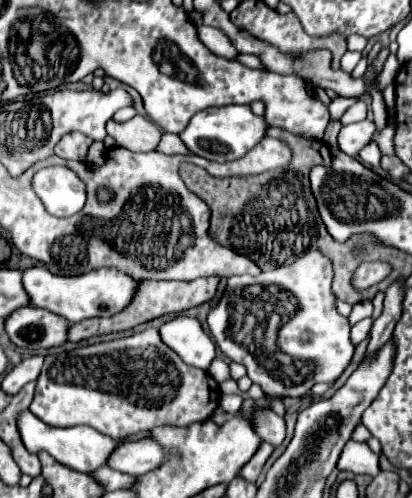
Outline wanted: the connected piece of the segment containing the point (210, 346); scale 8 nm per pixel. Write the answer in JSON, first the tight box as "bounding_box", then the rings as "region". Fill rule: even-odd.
{"bounding_box":[160,316,216,370],"region":[[[176,316],[160,328],[162,340],[188,364],[200,370],[208,370],[216,358],[216,346],[212,338],[202,330],[202,324],[192,316]]]}

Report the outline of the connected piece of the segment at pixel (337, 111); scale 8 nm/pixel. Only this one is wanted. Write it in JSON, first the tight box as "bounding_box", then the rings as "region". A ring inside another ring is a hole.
{"bounding_box":[330,96,358,120],"region":[[[340,96],[334,98],[330,104],[330,120],[340,120],[342,114],[356,102],[358,102],[358,98],[340,98]]]}

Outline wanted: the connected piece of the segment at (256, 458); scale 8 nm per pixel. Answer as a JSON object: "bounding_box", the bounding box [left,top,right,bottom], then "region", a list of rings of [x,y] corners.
{"bounding_box":[238,442,274,482],"region":[[[264,442],[264,444],[260,446],[260,450],[252,456],[252,460],[238,472],[238,476],[244,476],[244,480],[256,482],[258,476],[260,476],[260,472],[262,472],[262,468],[264,468],[264,464],[266,464],[266,460],[268,460],[268,456],[272,454],[272,450],[274,450],[274,448],[272,448],[268,442]]]}

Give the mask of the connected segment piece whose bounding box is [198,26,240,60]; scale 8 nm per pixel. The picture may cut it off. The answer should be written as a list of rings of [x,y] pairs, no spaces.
[[[198,26],[198,36],[200,40],[218,56],[222,58],[228,58],[228,60],[236,60],[238,58],[238,50],[234,48],[232,40],[228,38],[228,34],[220,28],[214,28],[214,26]]]

